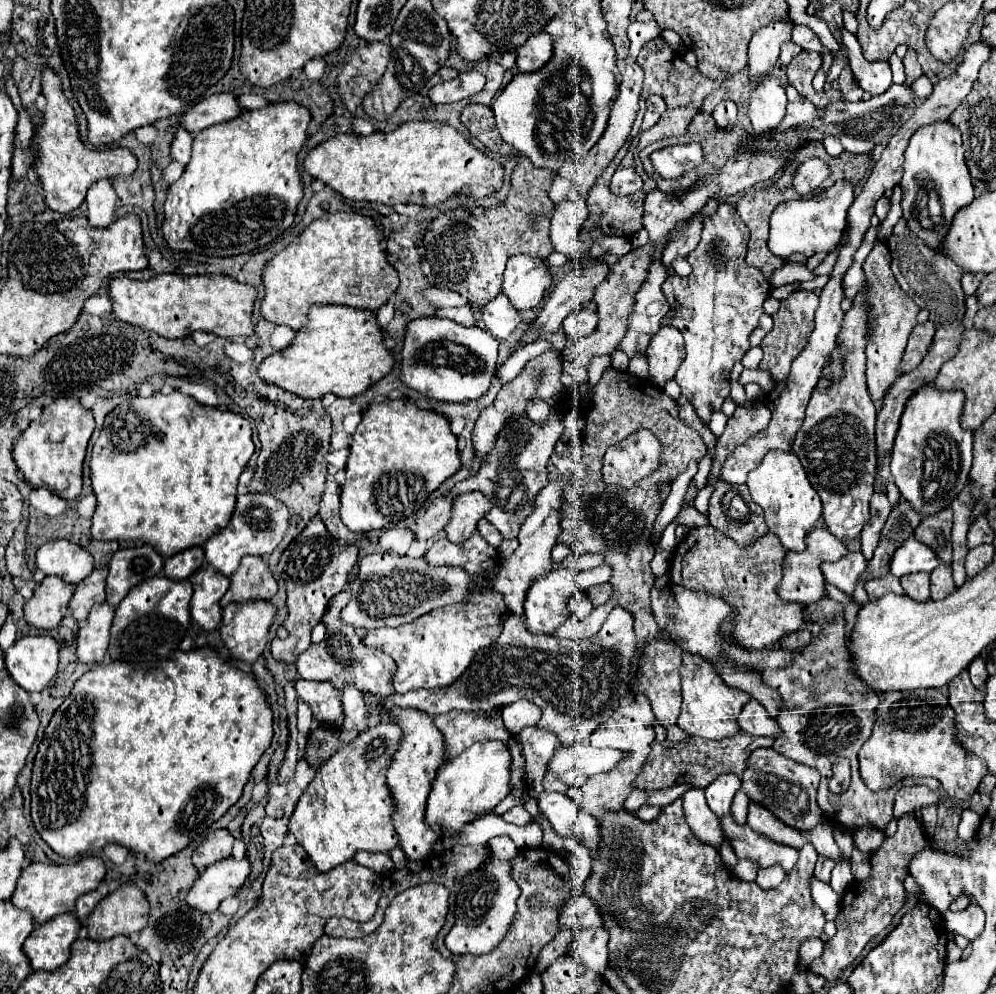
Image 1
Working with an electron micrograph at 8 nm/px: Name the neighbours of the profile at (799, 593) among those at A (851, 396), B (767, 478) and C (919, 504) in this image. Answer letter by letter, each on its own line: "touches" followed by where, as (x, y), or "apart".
A: touches (835, 535)
B: touches (805, 542)
C: apart

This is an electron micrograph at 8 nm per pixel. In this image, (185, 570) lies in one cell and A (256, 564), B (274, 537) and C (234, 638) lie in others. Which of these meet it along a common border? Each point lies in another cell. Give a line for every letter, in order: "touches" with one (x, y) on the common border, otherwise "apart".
A: apart
B: touches (204, 555)
C: apart

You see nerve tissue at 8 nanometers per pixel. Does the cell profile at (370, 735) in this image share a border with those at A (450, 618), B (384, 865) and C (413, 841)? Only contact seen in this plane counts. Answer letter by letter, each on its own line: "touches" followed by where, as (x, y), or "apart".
A: apart
B: touches (369, 852)
C: touches (386, 784)

